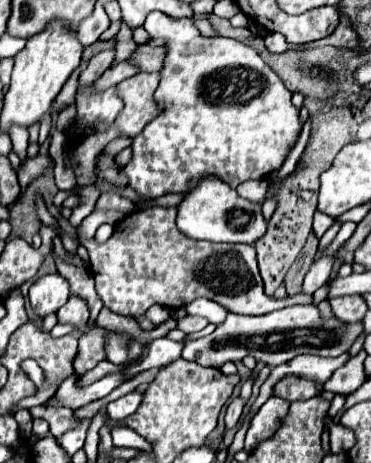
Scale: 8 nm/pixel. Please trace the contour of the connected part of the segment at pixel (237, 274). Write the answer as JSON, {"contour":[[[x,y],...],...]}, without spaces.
{"contour":[[[150,206],[144,210],[136,210],[124,222],[118,222],[112,238],[106,242],[96,242],[94,238],[80,240],[80,244],[90,254],[90,262],[92,262],[90,272],[96,280],[96,292],[106,308],[110,308],[116,314],[138,316],[138,314],[144,314],[154,304],[160,304],[166,308],[180,308],[196,298],[208,298],[224,306],[228,312],[260,316],[292,304],[310,304],[314,300],[312,294],[296,294],[296,298],[284,298],[284,300],[268,298],[264,294],[262,278],[258,274],[254,246],[212,244],[212,242],[192,240],[176,228],[176,214],[178,214],[176,208]]]}

